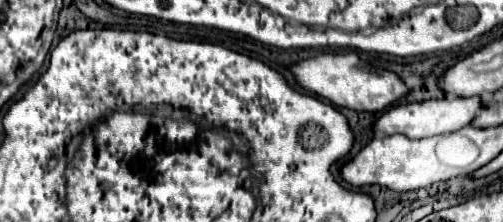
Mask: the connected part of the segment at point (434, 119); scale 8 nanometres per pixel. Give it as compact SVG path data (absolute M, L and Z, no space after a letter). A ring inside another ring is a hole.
M441 98L441 100L425 100L425 102L409 102L399 104L381 114L373 122L375 134L405 134L409 138L427 138L433 134L453 132L459 128L465 128L475 118L475 112L479 112L481 100L479 98Z

